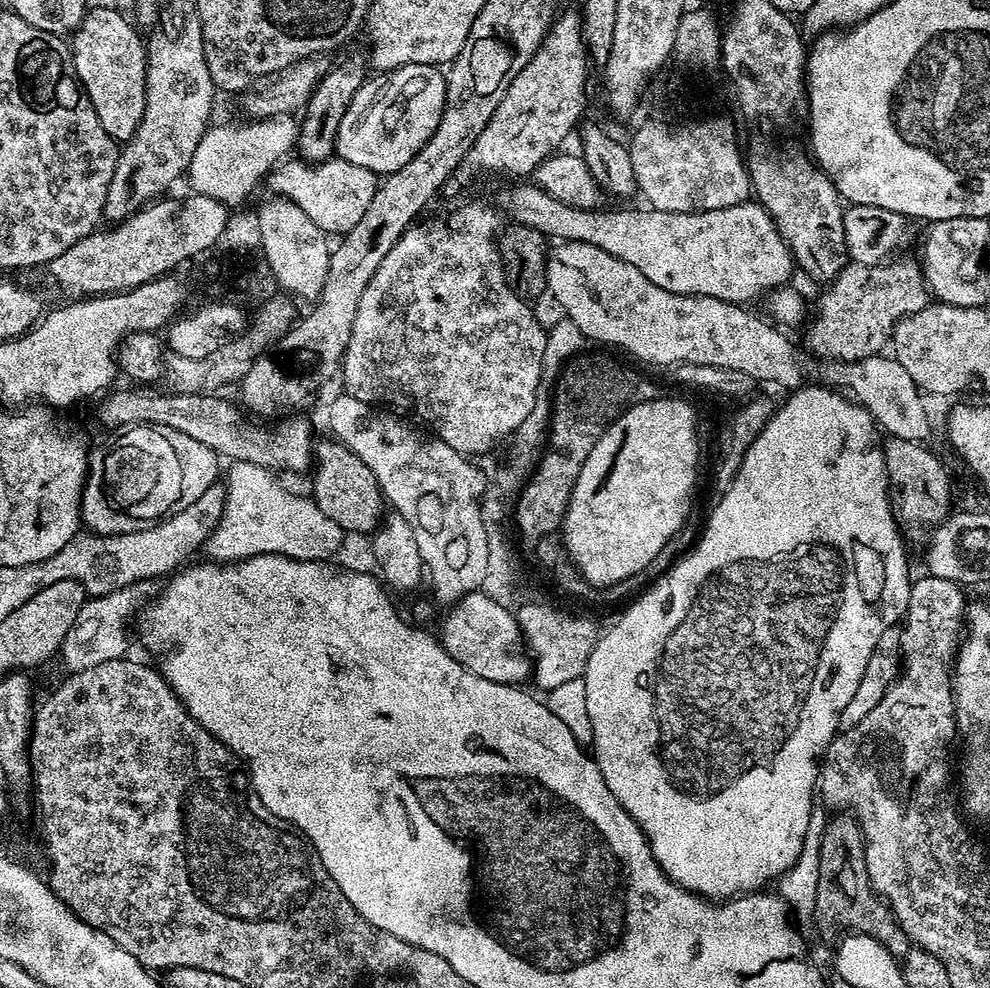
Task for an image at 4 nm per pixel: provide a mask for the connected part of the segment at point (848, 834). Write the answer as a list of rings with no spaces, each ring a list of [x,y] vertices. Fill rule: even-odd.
[[[851,814],[833,816],[836,817],[833,820],[831,817],[825,823],[824,833],[820,839],[818,898],[814,898],[812,915],[814,928],[817,928],[826,939],[833,939],[832,941],[849,930],[858,936],[869,936],[882,942],[882,946],[886,946],[886,950],[890,950],[892,956],[902,958],[908,953],[910,941],[902,926],[898,926],[887,902],[872,888],[870,878],[866,874],[864,831]]]

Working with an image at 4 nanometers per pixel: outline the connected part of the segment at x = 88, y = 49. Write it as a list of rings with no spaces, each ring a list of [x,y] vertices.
[[[112,6],[85,11],[70,40],[76,76],[86,90],[102,130],[117,142],[127,142],[138,130],[146,106],[146,44],[123,11]]]

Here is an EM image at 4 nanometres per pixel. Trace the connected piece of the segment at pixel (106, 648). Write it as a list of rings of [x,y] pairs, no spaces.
[[[141,581],[108,595],[87,599],[80,608],[74,624],[66,632],[58,653],[69,673],[87,672],[91,666],[121,659],[127,653],[125,650],[128,646],[128,622],[134,612],[139,611],[143,605],[142,600],[151,592],[152,586],[151,581]]]

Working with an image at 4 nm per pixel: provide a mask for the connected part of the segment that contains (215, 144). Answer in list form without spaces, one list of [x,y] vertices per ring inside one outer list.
[[[295,115],[248,118],[245,121],[245,124],[213,123],[202,134],[198,150],[194,150],[194,158],[190,158],[186,173],[186,180],[192,183],[193,193],[214,198],[234,208],[245,200],[260,179],[261,183],[291,153],[288,151],[296,148],[298,120]]]

